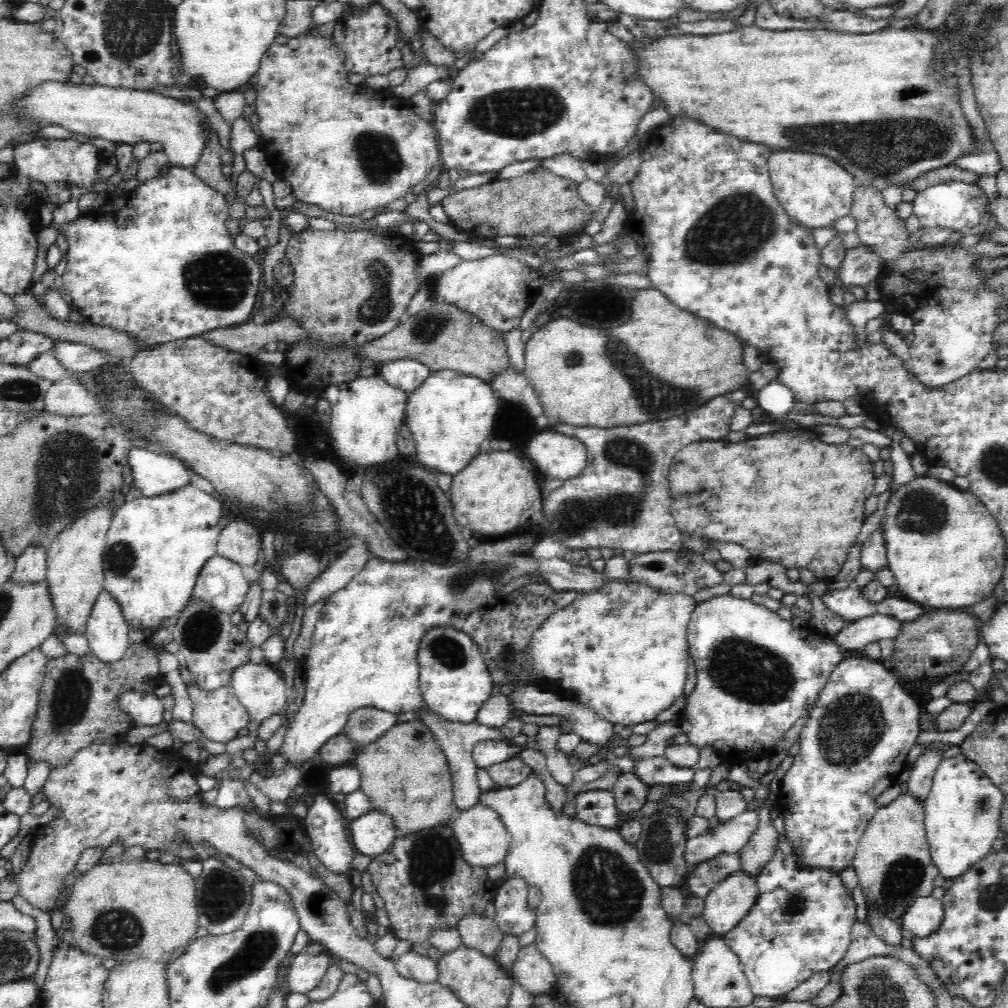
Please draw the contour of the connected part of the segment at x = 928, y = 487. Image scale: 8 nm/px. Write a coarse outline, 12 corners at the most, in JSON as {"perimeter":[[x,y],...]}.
{"perimeter":[[898,485],[882,530],[901,598],[972,606],[1005,542],[970,489]]}

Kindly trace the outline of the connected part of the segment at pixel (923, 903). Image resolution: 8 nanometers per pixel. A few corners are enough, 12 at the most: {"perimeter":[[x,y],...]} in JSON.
{"perimeter":[[928,896],[912,904],[901,928],[928,940],[940,930],[942,899]]}

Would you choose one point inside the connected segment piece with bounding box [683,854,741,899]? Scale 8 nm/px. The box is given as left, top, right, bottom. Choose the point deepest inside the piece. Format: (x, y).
(706, 875)

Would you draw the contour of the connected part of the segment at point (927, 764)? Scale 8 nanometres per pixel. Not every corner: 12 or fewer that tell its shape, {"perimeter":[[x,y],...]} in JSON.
{"perimeter":[[942,752],[919,757],[908,780],[907,794],[924,806]]}

